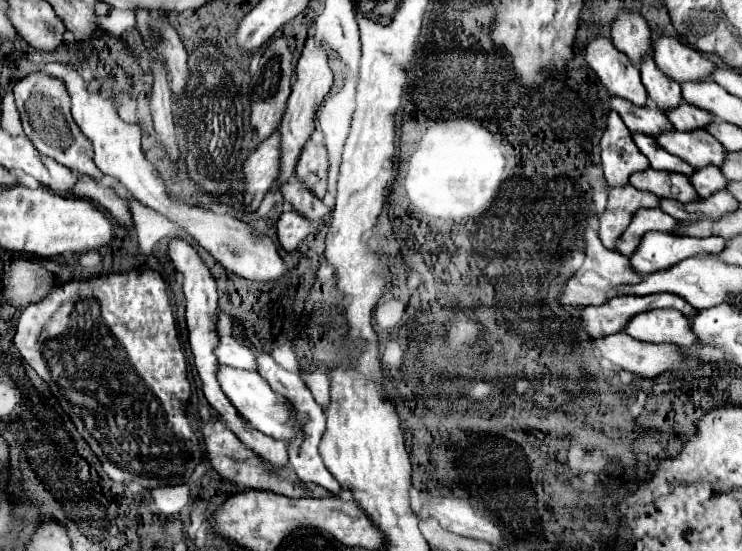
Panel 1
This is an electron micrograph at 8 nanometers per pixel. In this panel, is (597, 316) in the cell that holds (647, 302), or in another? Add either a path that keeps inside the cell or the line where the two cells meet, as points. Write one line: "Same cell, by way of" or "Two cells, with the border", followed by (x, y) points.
Same cell, by way of (622, 309)

